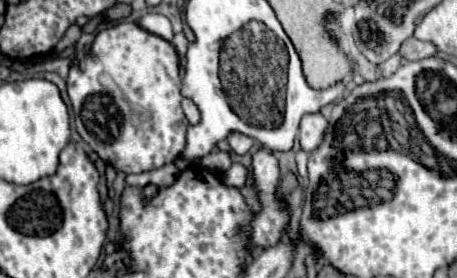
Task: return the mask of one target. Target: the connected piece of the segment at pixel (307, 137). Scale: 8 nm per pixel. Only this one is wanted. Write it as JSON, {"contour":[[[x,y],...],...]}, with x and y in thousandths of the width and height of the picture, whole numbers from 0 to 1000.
{"contour":[[[702,406],[667,414],[659,428],[659,457],[654,457],[654,514],[659,514],[659,536],[689,543],[702,522],[716,457],[720,457],[720,435]]]}

